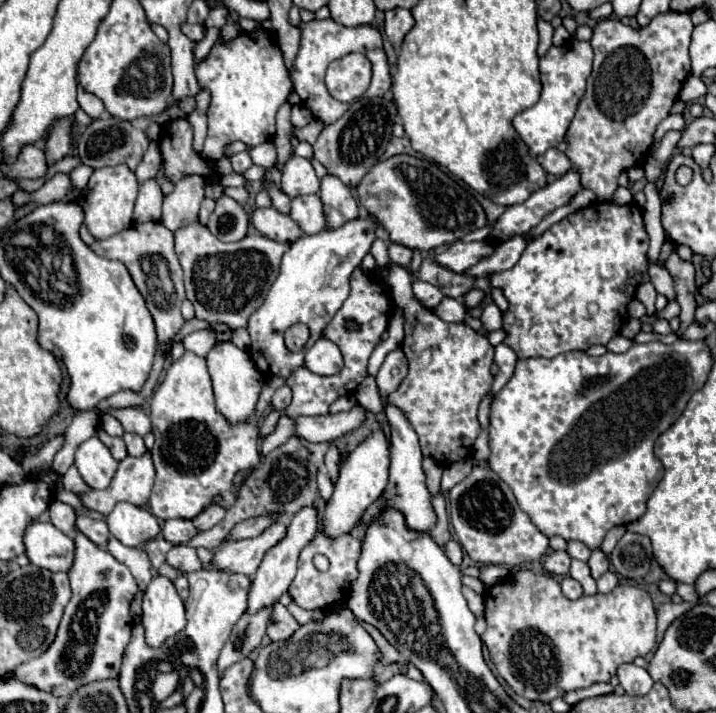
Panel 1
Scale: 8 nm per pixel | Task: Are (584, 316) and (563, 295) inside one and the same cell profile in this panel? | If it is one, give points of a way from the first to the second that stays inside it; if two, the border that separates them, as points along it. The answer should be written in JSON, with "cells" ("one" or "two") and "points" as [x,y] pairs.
{"cells":"one","points":[[575,283]]}

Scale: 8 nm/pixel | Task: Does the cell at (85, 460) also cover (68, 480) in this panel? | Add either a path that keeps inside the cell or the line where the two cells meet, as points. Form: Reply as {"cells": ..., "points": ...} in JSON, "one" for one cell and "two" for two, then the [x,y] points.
{"cells":"two","points":[[74,464],[78,473],[91,487],[91,490]]}

